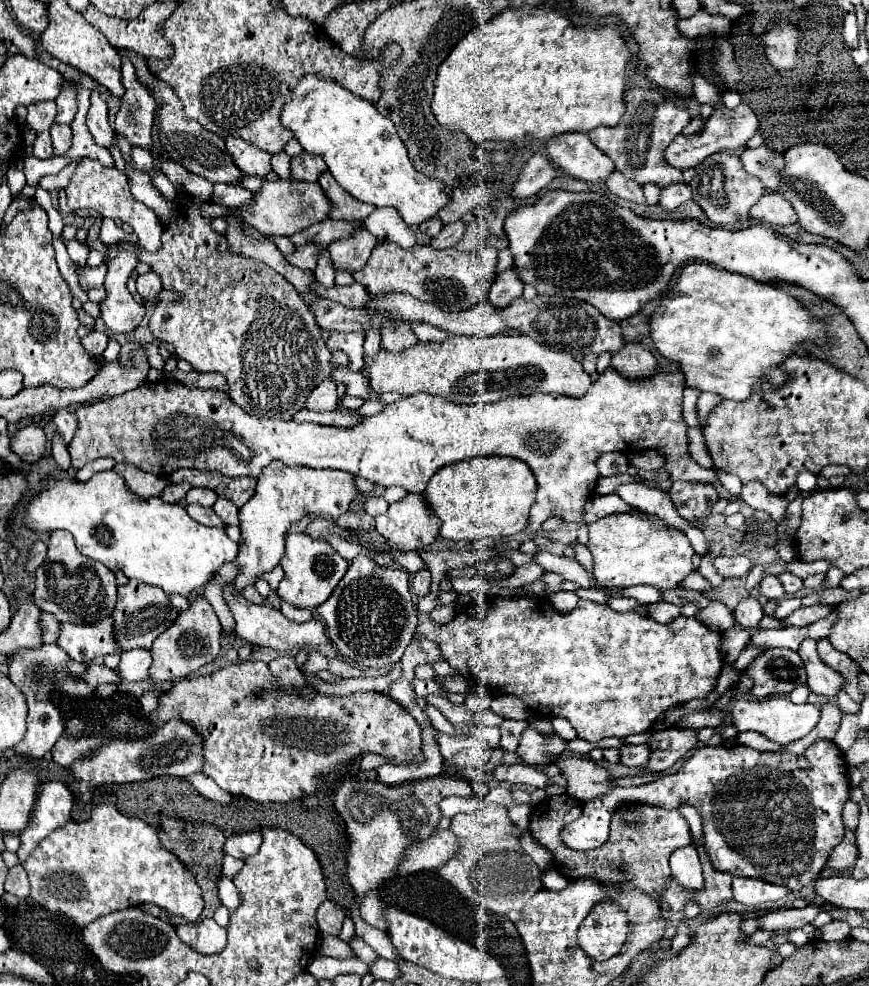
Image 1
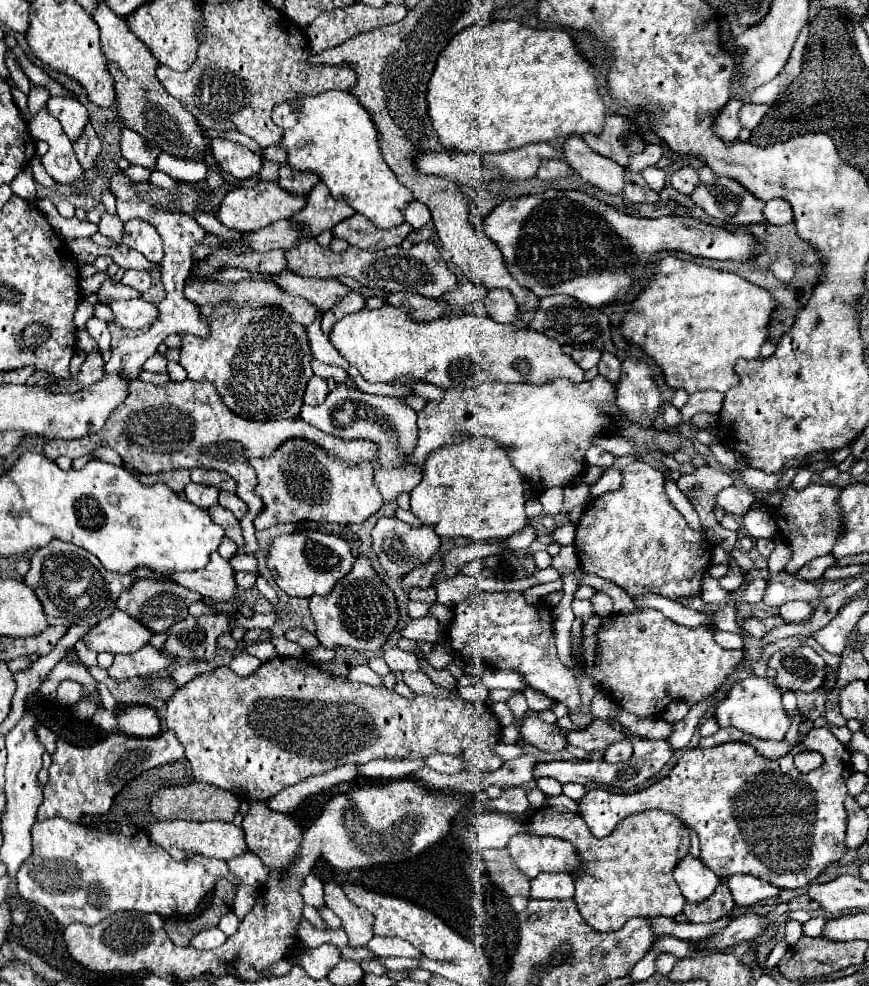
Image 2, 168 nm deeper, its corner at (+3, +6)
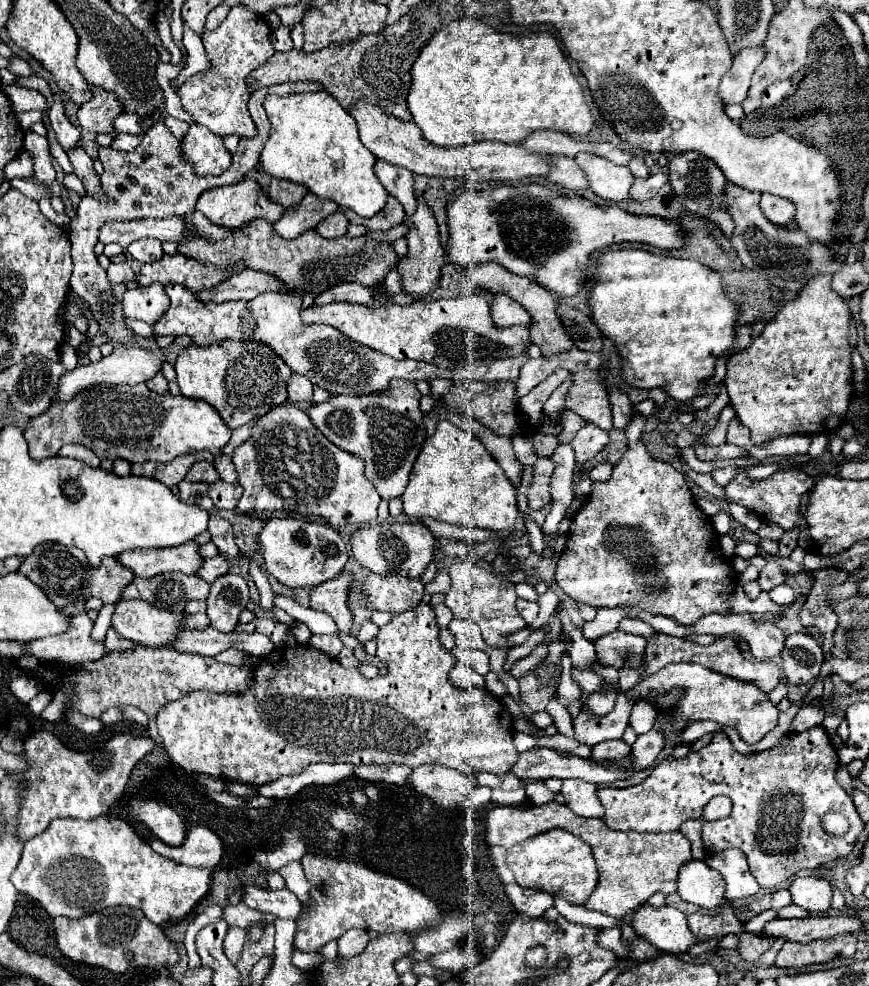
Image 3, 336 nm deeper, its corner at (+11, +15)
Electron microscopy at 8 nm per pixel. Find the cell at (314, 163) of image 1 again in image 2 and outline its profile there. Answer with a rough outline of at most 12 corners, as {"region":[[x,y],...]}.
{"region":[[280,167],[278,185],[292,195],[308,195],[316,177]]}

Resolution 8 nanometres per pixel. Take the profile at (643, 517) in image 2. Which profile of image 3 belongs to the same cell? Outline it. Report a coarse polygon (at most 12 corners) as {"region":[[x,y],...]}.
{"region":[[636,408],[572,516],[558,586],[680,624],[736,572]]}

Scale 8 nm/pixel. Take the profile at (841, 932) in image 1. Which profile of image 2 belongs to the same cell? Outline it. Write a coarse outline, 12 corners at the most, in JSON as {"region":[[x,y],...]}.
{"region":[[812,917],[802,925],[802,933],[808,937],[820,937],[822,923],[826,919]]}

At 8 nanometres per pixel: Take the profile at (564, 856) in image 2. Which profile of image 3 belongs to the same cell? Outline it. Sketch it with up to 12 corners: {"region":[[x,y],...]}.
{"region":[[564,830],[508,848],[520,886],[576,906],[598,872],[590,846]]}

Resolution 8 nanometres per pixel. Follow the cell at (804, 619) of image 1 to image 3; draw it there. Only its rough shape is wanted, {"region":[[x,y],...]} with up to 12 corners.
{"region":[[788,584],[770,590],[770,600],[788,606],[796,600]]}

